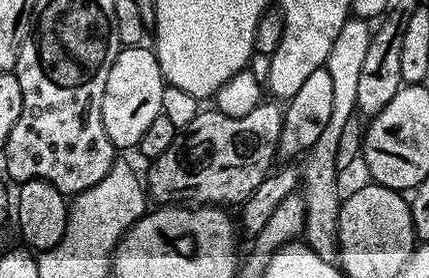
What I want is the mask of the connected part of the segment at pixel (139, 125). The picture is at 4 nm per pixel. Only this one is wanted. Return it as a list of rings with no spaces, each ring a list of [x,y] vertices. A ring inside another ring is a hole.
[[[143,45],[120,48],[113,67],[109,67],[109,79],[105,79],[105,99],[101,99],[105,135],[109,135],[116,150],[134,150],[141,135],[145,135],[149,123],[161,116],[161,91],[164,84],[154,48]]]

